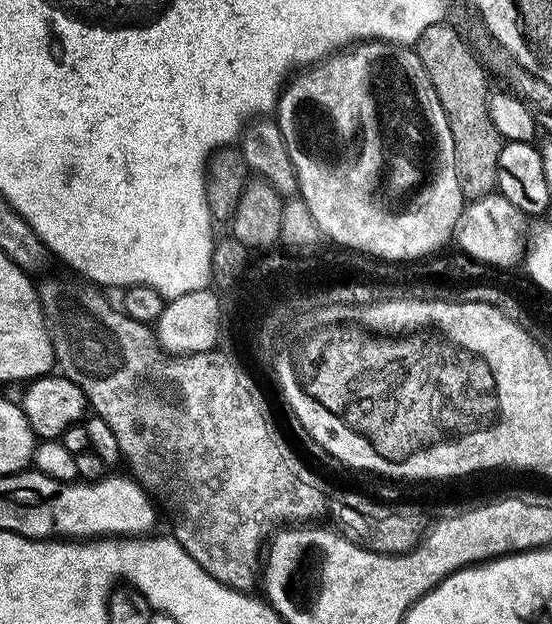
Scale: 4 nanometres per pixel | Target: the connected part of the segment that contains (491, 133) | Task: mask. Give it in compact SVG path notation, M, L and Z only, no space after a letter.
M443 22L428 26L416 42L416 51L424 64L430 64L428 78L432 78L432 86L436 86L440 106L444 106L449 129L452 130L454 163L460 178L461 192L471 202L497 189L499 158L504 139L489 114L490 89L486 72L467 42L448 24Z

